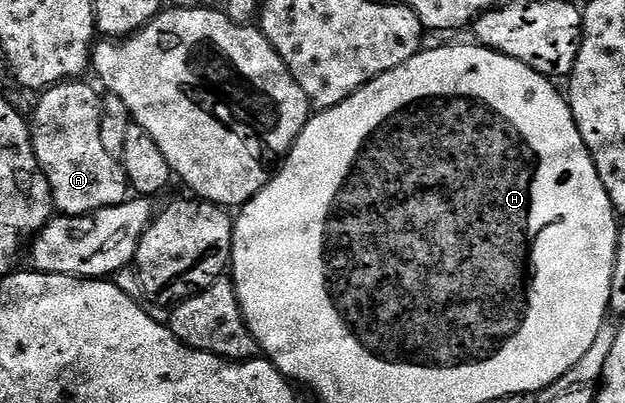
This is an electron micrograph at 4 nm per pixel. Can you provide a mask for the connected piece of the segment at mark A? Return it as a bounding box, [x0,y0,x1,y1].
[31,81,129,215]

